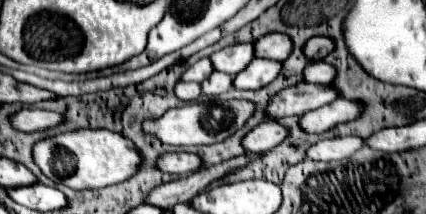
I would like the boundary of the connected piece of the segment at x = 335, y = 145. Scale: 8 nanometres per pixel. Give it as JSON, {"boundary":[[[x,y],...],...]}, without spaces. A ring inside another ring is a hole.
{"boundary":[[[338,136],[330,140],[320,140],[308,148],[308,158],[322,160],[322,162],[344,160],[344,158],[350,158],[356,150],[360,150],[362,144],[364,142],[358,136],[344,136],[344,138]]]}

